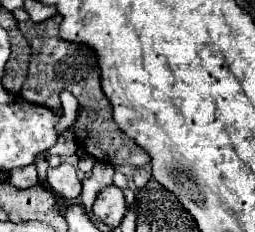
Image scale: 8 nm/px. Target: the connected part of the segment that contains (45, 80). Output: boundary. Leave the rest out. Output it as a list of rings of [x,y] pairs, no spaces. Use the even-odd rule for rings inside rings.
[[[53,16],[45,22],[21,22],[19,30],[27,38],[31,46],[31,60],[29,60],[29,74],[21,88],[21,96],[33,104],[41,104],[47,108],[57,110],[59,108],[59,94],[63,90],[69,90],[77,102],[79,102],[79,116],[75,120],[75,132],[79,132],[77,144],[83,144],[83,148],[99,162],[107,162],[111,166],[143,166],[149,162],[149,156],[125,134],[117,128],[117,124],[111,118],[111,106],[105,98],[99,82],[99,66],[97,58],[91,48],[83,44],[71,44],[59,38],[59,22],[61,16]]]

